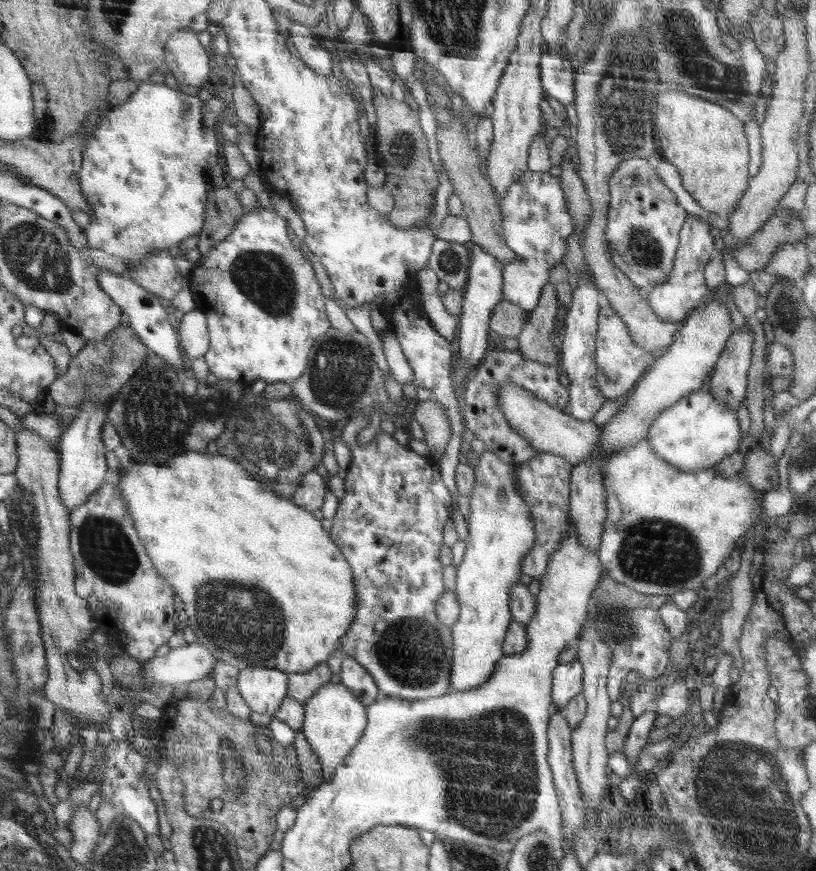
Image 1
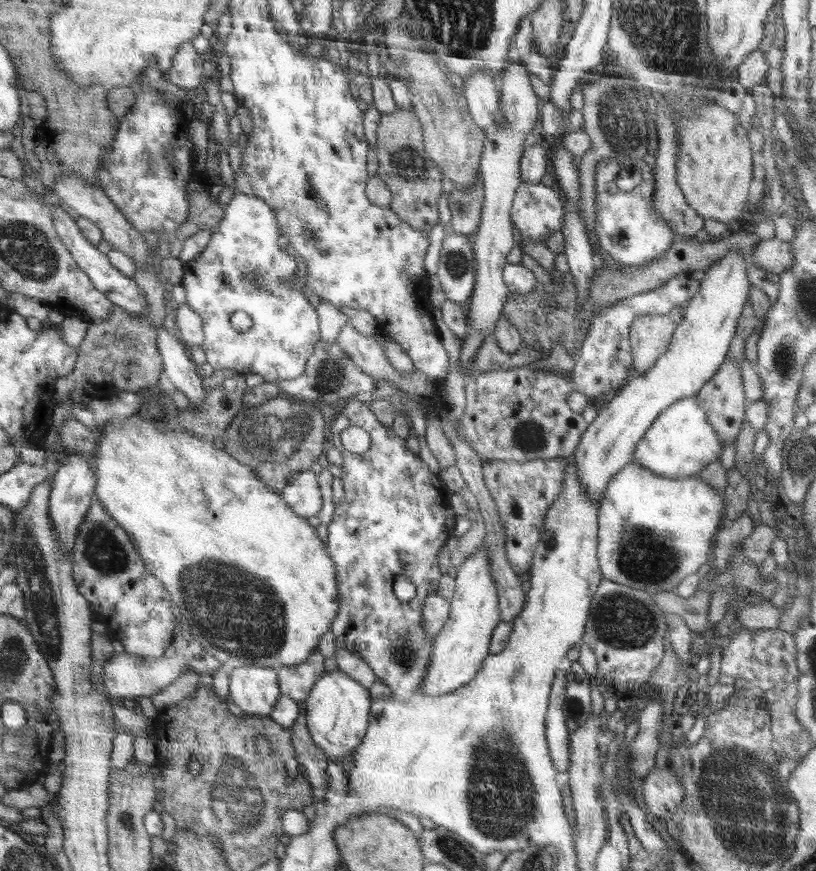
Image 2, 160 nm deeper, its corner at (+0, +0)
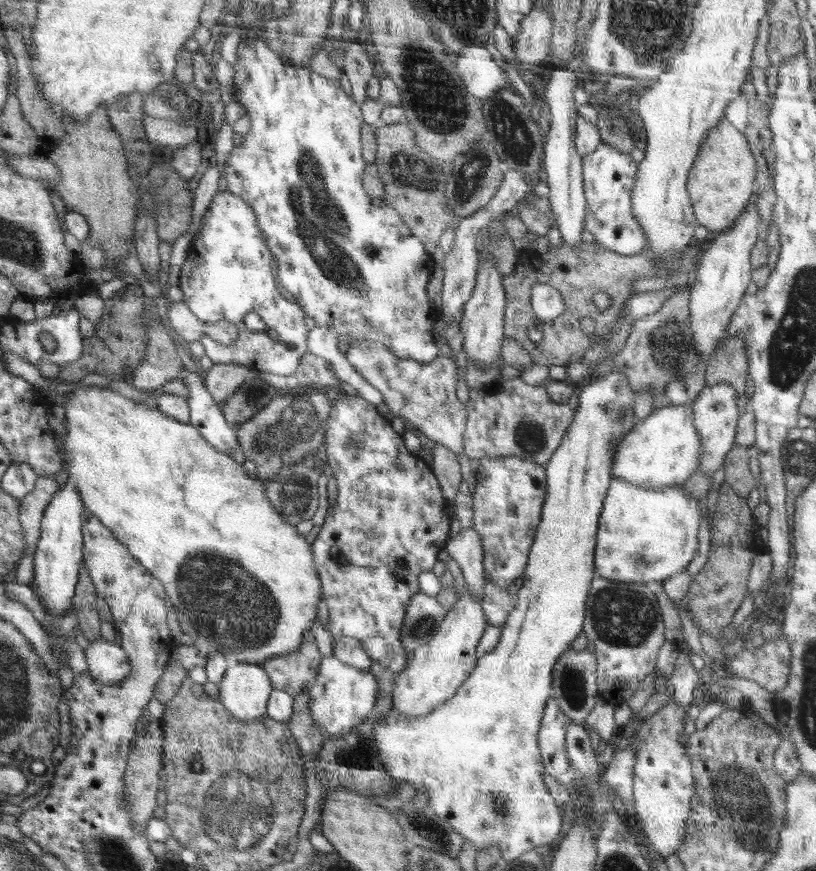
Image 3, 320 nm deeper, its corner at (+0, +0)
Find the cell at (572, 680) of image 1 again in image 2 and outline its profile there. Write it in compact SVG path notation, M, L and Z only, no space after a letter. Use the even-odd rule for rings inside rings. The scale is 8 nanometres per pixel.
M567 666L559 670L555 685L552 686L551 705L547 709L546 735L550 747L551 758L555 769L562 775L569 769L569 737L570 731L564 718L564 696L566 696Z

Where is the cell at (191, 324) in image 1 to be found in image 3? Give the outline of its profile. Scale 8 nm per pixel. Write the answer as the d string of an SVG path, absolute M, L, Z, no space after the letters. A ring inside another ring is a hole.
M183 300L172 303L167 315L166 323L174 328L184 344L200 340L204 336L205 323L186 306Z

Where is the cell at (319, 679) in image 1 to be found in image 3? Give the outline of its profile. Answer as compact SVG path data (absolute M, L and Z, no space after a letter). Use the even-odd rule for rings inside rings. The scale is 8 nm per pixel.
M306 632L302 646L294 653L267 658L260 665L270 675L273 688L294 696L310 688L321 662L319 647Z

